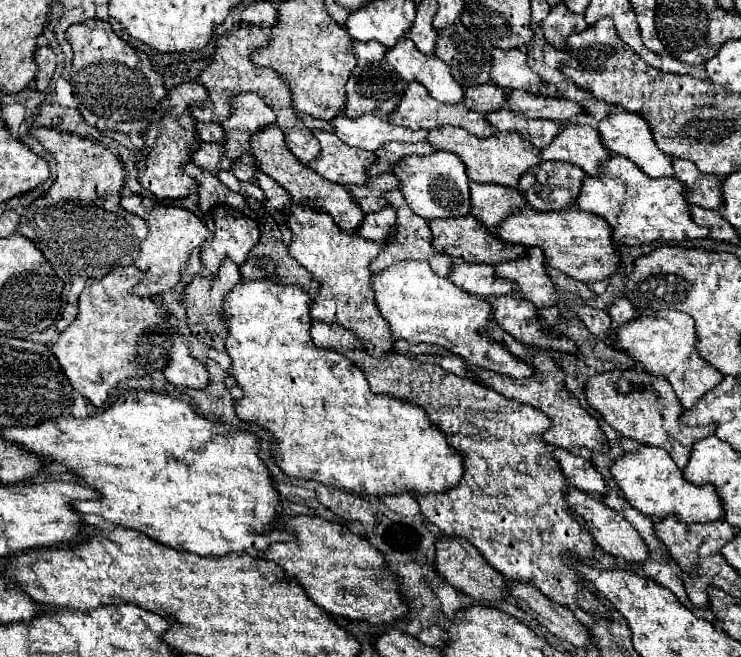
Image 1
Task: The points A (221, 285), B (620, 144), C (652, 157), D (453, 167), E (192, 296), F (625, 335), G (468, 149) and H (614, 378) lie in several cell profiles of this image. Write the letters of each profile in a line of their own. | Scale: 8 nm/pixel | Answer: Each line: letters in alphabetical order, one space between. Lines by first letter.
A E
B C
D
F
G
H

